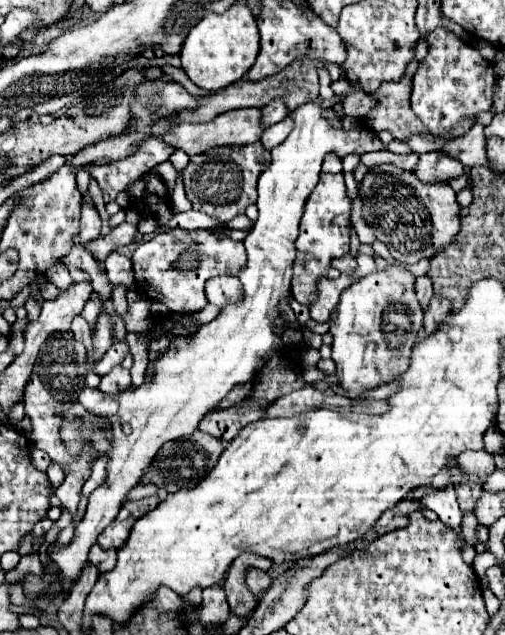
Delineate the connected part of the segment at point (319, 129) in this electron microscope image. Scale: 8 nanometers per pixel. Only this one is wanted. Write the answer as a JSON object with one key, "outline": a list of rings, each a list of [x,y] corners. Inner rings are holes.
{"outline":[[[307,103],[291,113],[295,127],[291,135],[277,147],[271,149],[271,165],[259,177],[259,217],[245,237],[247,267],[241,269],[239,281],[243,283],[245,297],[239,305],[227,305],[223,313],[197,329],[191,337],[175,337],[173,347],[159,361],[155,361],[157,375],[153,381],[119,395],[103,395],[99,389],[81,389],[79,403],[95,413],[109,419],[113,425],[111,461],[107,481],[95,489],[89,497],[87,511],[81,523],[75,527],[75,535],[67,547],[49,545],[47,553],[55,565],[59,565],[59,575],[55,579],[55,589],[47,589],[53,595],[67,595],[75,579],[87,565],[89,547],[97,543],[97,535],[117,517],[127,493],[141,481],[147,473],[151,461],[163,447],[163,443],[173,439],[187,439],[197,429],[199,421],[209,413],[235,385],[249,383],[257,365],[263,357],[277,357],[283,345],[281,333],[285,331],[285,321],[273,327],[281,319],[277,303],[289,303],[287,293],[291,291],[291,267],[295,261],[295,239],[299,235],[299,221],[303,215],[303,205],[311,191],[315,189],[321,173],[321,163],[327,153],[363,155],[369,151],[389,149],[399,155],[409,155],[413,149],[407,143],[391,141],[385,147],[377,135],[363,128],[346,131],[333,129],[331,123],[323,119],[323,109],[319,103]]]}

